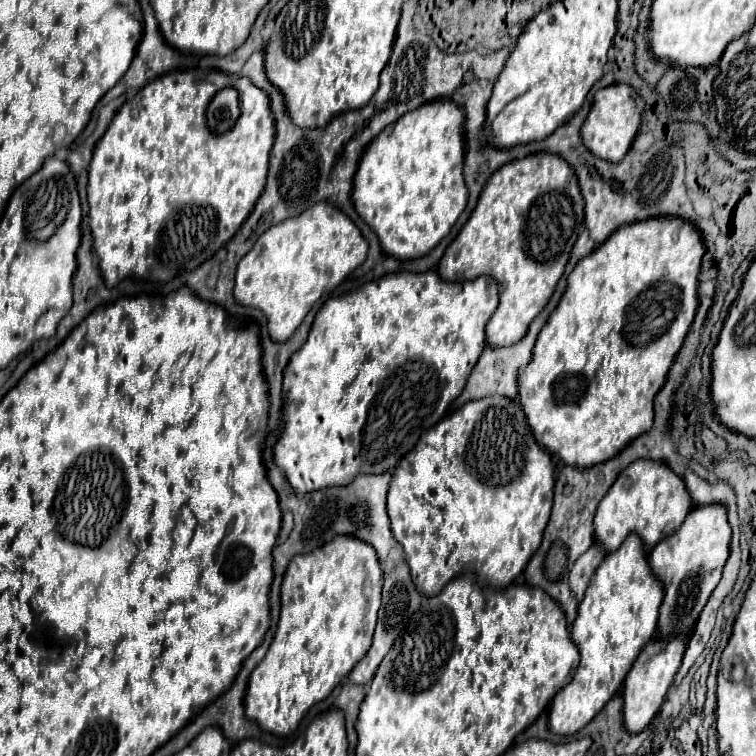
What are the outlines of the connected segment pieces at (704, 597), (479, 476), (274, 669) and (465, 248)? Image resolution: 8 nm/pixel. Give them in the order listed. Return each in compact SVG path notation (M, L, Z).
M706 505L696 507L690 511L682 527L658 543L650 551L648 563L650 569L654 569L654 575L664 585L664 601L660 605L660 617L658 617L658 635L664 639L670 637L688 637L696 621L700 617L700 611L704 609L710 593L716 589L722 567L728 559L730 549L730 525L726 519L726 507L720 505Z
M486 397L486 399L478 399L478 401L470 401L464 407L460 407L454 415L442 419L438 425L434 425L430 431L426 431L426 435L422 435L422 439L416 443L414 451L410 451L406 457L402 457L402 461L396 467L396 473L390 481L390 489L388 489L388 515L390 515L390 523L392 523L392 533L396 537L396 541L404 547L404 555L406 555L406 563L410 567L412 573L412 581L418 587L420 593L432 597L438 595L446 583L454 577L458 577L464 571L464 565L472 565L476 569L476 575L482 581L488 581L488 585L492 585L494 589L506 589L526 567L526 563L530 561L530 557L534 555L534 551L538 549L538 543L542 541L542 531L550 519L550 507L552 507L552 489L554 489L554 465L552 465L552 457L550 453L540 447L526 423L526 417L520 409L520 405L512 399L506 397Z
M338 535L314 551L294 557L284 573L284 581L280 587L282 609L278 629L268 647L266 659L258 663L258 667L248 679L244 699L246 717L274 735L292 733L304 713L318 701L326 699L370 649L380 609L380 593L382 569L376 551L368 543L358 541L356 537Z
M534 153L524 159L506 163L490 177L476 209L472 211L458 237L450 243L438 265L438 273L446 281L474 279L478 275L490 275L498 281L500 305L486 325L486 339L490 345L510 347L526 335L532 319L546 307L548 299L552 297L582 223L584 199L578 189L578 179L574 175L574 169L560 155Z

